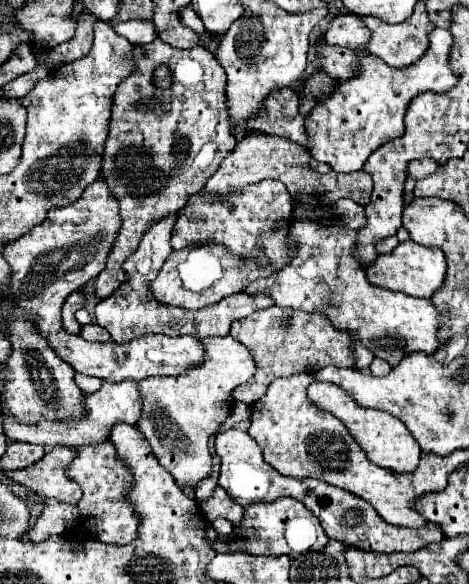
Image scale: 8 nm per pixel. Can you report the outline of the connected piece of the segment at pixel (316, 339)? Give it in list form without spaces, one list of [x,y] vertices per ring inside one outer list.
[[[281,307],[261,309],[245,319],[237,319],[231,327],[231,337],[241,341],[257,363],[257,371],[255,371],[253,379],[249,379],[247,383],[233,389],[233,399],[243,401],[243,403],[255,403],[257,399],[261,399],[265,395],[269,383],[277,377],[291,377],[295,373],[317,373],[321,367],[327,367],[327,365],[353,367],[353,357],[349,355],[349,347],[353,347],[351,337],[345,335],[343,331],[331,327],[331,323],[321,313],[303,313],[303,311],[281,309]]]

